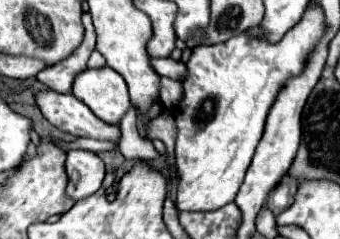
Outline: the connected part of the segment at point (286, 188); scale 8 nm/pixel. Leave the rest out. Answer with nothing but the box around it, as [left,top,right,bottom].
[267,177,297,213]

